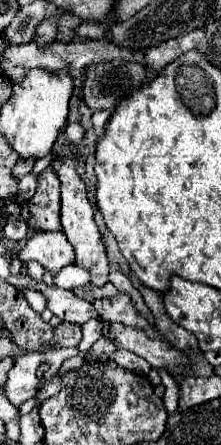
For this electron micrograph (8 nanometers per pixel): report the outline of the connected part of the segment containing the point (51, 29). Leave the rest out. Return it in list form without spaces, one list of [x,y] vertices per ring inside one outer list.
[[[56,18],[44,20],[44,22],[36,28],[36,42],[38,42],[38,46],[44,46],[44,44],[54,42],[56,32],[58,32],[58,28],[56,28]]]

